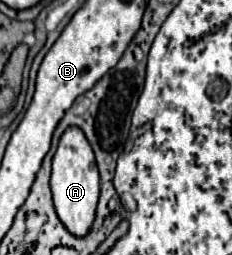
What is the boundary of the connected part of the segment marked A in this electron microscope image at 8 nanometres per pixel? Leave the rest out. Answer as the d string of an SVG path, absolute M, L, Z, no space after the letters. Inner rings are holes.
M69 126L61 138L57 152L53 156L53 172L51 172L51 192L57 216L65 224L65 228L75 236L85 236L91 230L95 208L99 200L99 172L95 166L95 154L85 134L77 126Z

